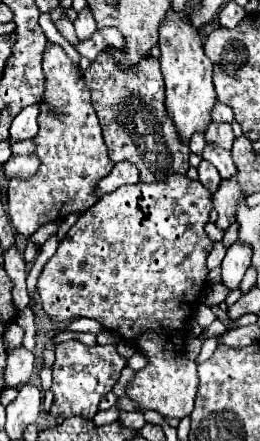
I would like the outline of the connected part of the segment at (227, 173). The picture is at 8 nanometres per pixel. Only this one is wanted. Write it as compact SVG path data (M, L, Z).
M206 145L202 157L206 161L210 161L218 169L222 179L234 177L238 173L238 169L236 169L236 165L234 165L234 161L230 157L230 151L226 151L226 149L214 149L214 145Z

